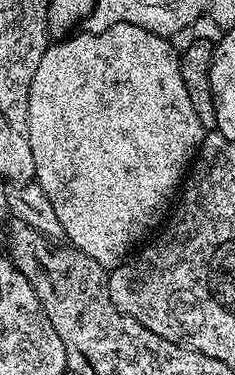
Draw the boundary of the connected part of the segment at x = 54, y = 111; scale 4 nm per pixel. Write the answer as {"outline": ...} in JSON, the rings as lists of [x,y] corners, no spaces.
{"outline":[[[118,24],[106,32],[97,34],[76,32],[49,45],[48,51],[42,56],[42,64],[38,64],[38,72],[34,72],[34,80],[30,84],[28,131],[30,152],[34,152],[35,181],[50,198],[55,215],[62,222],[65,239],[77,250],[86,252],[86,256],[98,260],[98,264],[102,264],[105,268],[119,266],[165,221],[206,133],[204,125],[198,120],[198,112],[194,112],[194,104],[190,104],[186,84],[182,84],[179,53],[165,35],[146,32],[146,28],[138,28],[134,24]]]}

